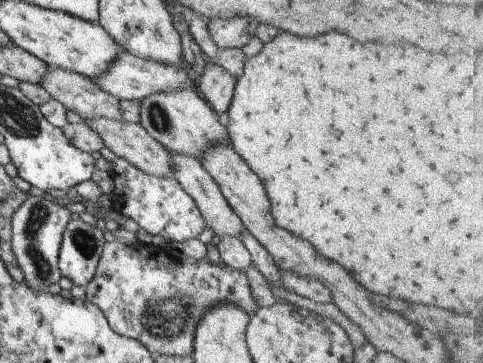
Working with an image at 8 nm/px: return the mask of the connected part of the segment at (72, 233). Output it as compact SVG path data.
M69 219L61 235L57 266L59 273L73 285L85 286L94 275L104 245L103 232L96 226Z

